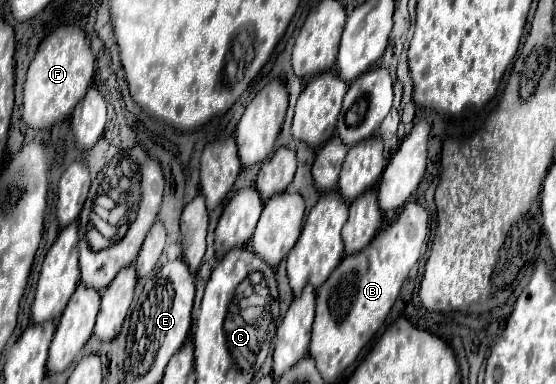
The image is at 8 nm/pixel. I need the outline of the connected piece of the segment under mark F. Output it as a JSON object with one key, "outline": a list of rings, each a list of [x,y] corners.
{"outline":[[[62,25],[52,31],[38,47],[24,83],[24,109],[22,119],[28,127],[42,131],[50,129],[54,123],[70,117],[78,101],[92,85],[94,77],[94,55],[86,33],[78,25]]]}

